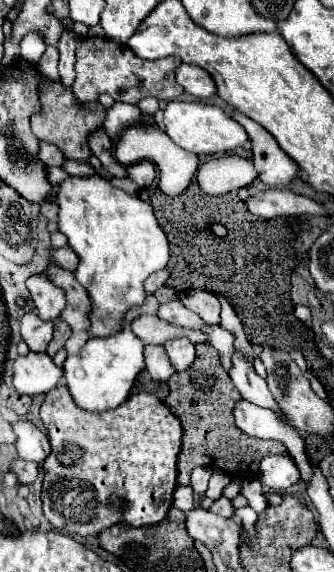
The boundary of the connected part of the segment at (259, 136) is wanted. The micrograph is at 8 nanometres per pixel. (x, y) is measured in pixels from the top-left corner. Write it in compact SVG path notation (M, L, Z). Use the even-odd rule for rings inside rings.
M232 111L230 115L246 129L252 141L252 161L260 181L268 187L288 185L298 175L298 165L278 147L276 139L256 121L248 119L238 111Z

